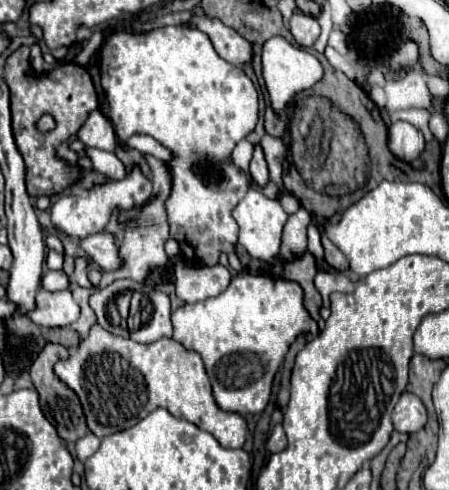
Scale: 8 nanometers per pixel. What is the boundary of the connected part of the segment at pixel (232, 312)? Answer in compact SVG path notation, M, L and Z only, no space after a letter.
M247 272L237 274L219 296L179 306L171 314L171 324L173 324L173 340L179 342L183 348L201 354L219 408L237 414L261 412L269 402L273 378L279 366L283 364L289 346L295 342L299 334L313 334L313 336L319 334L317 322L309 316L309 312L303 306L303 288L297 282L271 278L267 274L253 276Z

